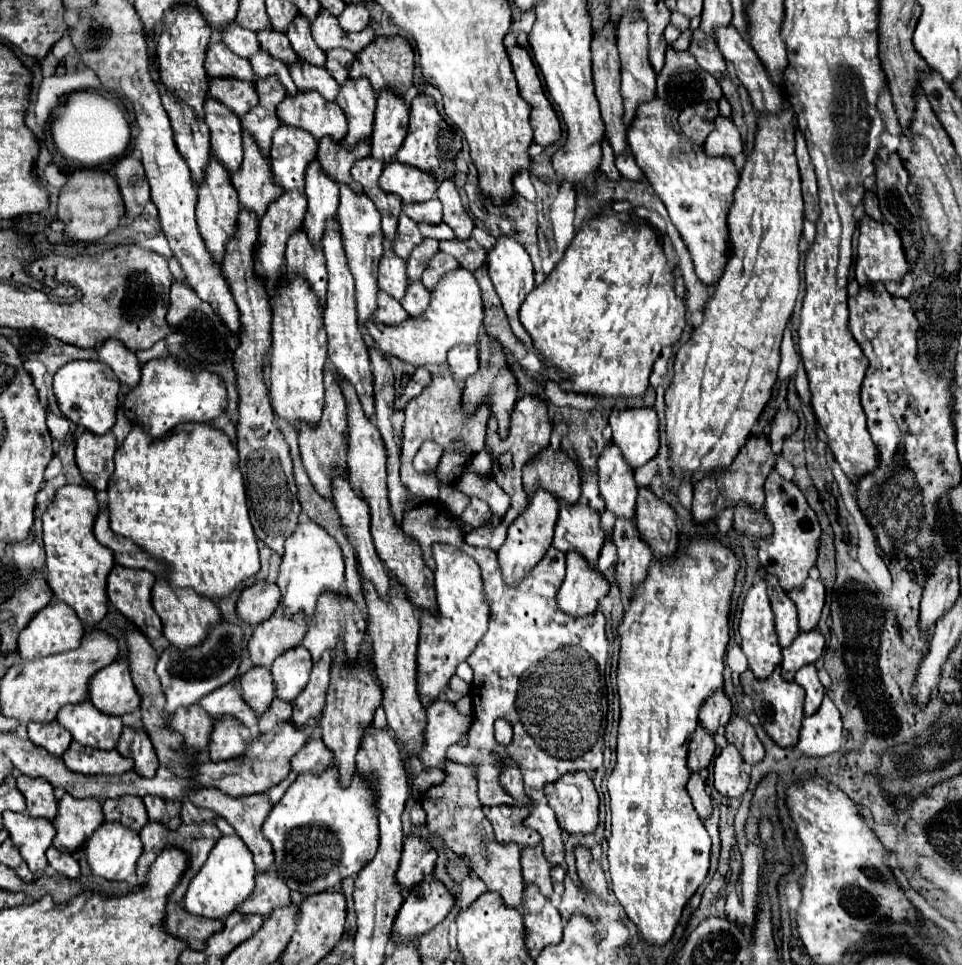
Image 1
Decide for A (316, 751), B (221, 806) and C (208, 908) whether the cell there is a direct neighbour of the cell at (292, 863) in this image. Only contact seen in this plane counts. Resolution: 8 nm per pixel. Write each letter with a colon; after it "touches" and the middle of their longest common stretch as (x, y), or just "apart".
A: touches (315, 773)
B: touches (266, 837)
C: apart

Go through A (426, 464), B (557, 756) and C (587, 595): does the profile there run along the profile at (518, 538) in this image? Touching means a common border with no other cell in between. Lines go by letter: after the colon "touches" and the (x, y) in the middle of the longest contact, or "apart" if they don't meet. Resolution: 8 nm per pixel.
A: apart
B: touches (526, 574)
C: apart

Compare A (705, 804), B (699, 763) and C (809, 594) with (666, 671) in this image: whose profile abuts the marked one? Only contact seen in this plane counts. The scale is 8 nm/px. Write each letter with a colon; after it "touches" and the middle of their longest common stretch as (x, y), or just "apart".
A: touches (691, 800)
B: touches (688, 750)
C: apart

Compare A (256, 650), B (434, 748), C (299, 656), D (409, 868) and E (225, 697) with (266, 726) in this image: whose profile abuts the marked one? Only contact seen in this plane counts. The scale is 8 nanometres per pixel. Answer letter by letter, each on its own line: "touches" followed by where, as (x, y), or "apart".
A: apart
B: apart
C: touches (283, 699)
D: apart
E: touches (257, 725)

